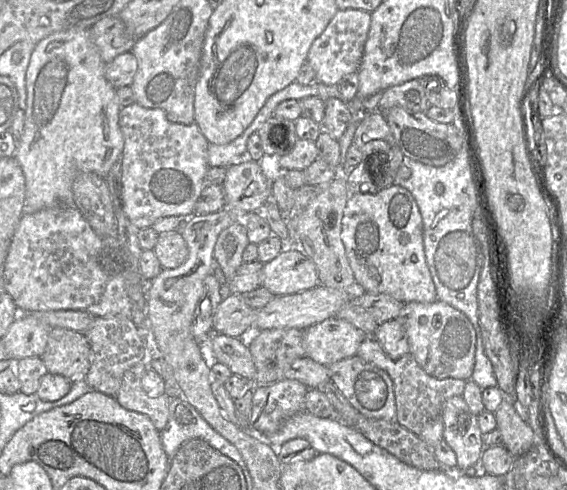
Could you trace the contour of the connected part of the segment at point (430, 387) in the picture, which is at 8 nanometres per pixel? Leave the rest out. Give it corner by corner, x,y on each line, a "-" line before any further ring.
373,336
365,337
356,355
384,370
390,376
394,386
396,421
416,435
419,435
429,422
440,416
442,407
449,398
463,394
465,380
438,379
427,374
410,352
397,359
392,359
383,351

